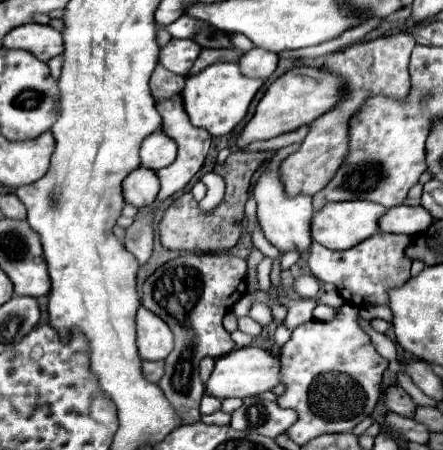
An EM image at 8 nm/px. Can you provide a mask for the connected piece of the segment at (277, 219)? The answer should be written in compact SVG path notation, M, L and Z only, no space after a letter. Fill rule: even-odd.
M264 169L262 175L258 177L252 195L258 201L258 221L268 237L270 243L278 247L278 251L288 253L288 251L308 251L308 245L312 243L310 237L310 221L314 215L312 209L312 195L288 195L284 191L284 183L280 181L280 169Z

